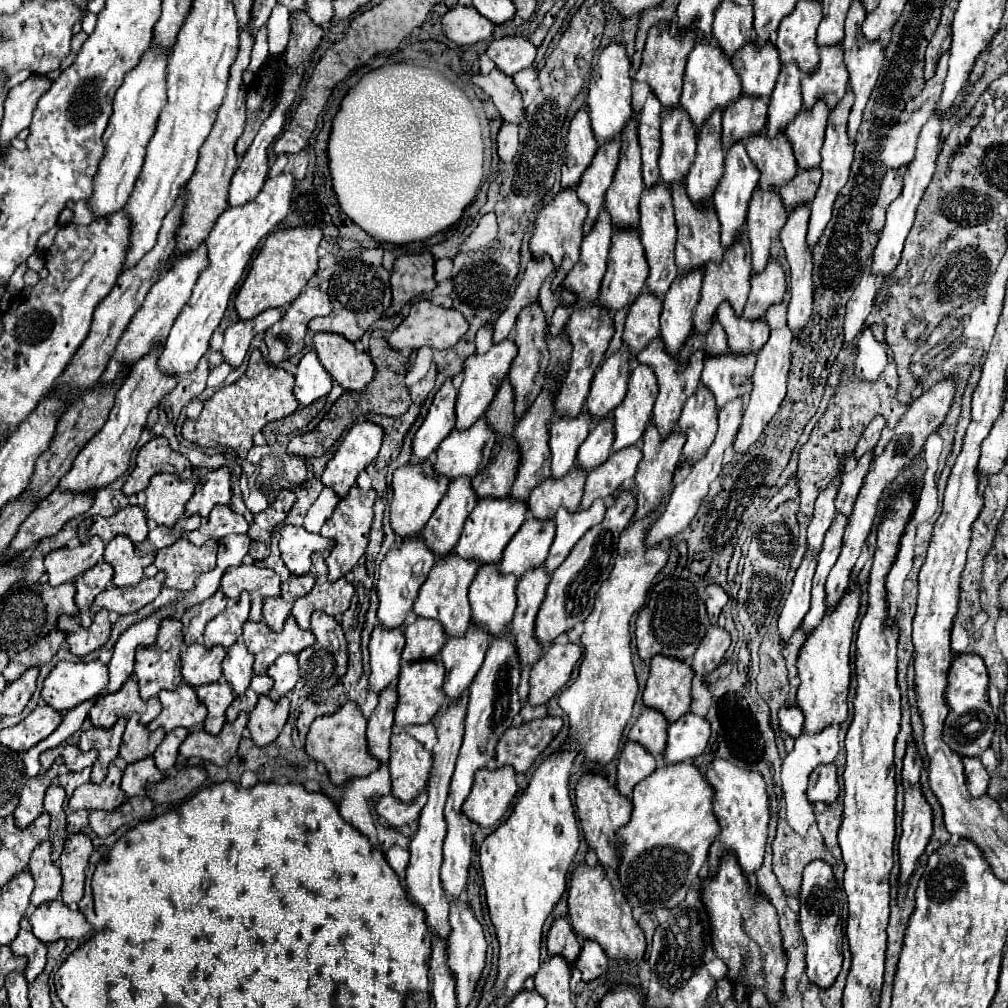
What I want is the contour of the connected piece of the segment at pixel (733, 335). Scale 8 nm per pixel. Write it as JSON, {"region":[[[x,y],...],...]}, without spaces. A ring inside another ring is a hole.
{"region":[[[722,303],[716,317],[726,331],[728,347],[734,353],[758,353],[768,339],[768,323],[764,317],[754,321],[738,317],[730,303]]]}

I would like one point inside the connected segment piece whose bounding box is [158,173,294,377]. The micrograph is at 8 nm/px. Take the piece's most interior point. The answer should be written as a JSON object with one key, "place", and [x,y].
{"place":[238,231]}

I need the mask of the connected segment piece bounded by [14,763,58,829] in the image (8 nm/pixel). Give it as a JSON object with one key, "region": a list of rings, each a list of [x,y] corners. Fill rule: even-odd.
{"region":[[[58,763],[50,771],[40,773],[40,775],[36,775],[36,777],[26,781],[26,785],[24,785],[22,793],[20,793],[18,807],[14,809],[14,823],[16,823],[16,827],[20,827],[20,829],[28,827],[42,813],[44,793],[50,787],[52,779],[56,777],[56,771],[58,771]]]}

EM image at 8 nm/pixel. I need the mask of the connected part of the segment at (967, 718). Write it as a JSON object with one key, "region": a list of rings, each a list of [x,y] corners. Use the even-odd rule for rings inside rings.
{"region":[[[964,653],[958,655],[948,671],[948,687],[946,687],[946,705],[948,705],[948,717],[944,721],[942,739],[944,743],[962,757],[964,763],[964,775],[968,783],[968,791],[972,797],[982,797],[986,793],[990,775],[980,763],[980,755],[990,747],[992,735],[996,731],[996,715],[988,701],[988,671],[976,653]]]}

